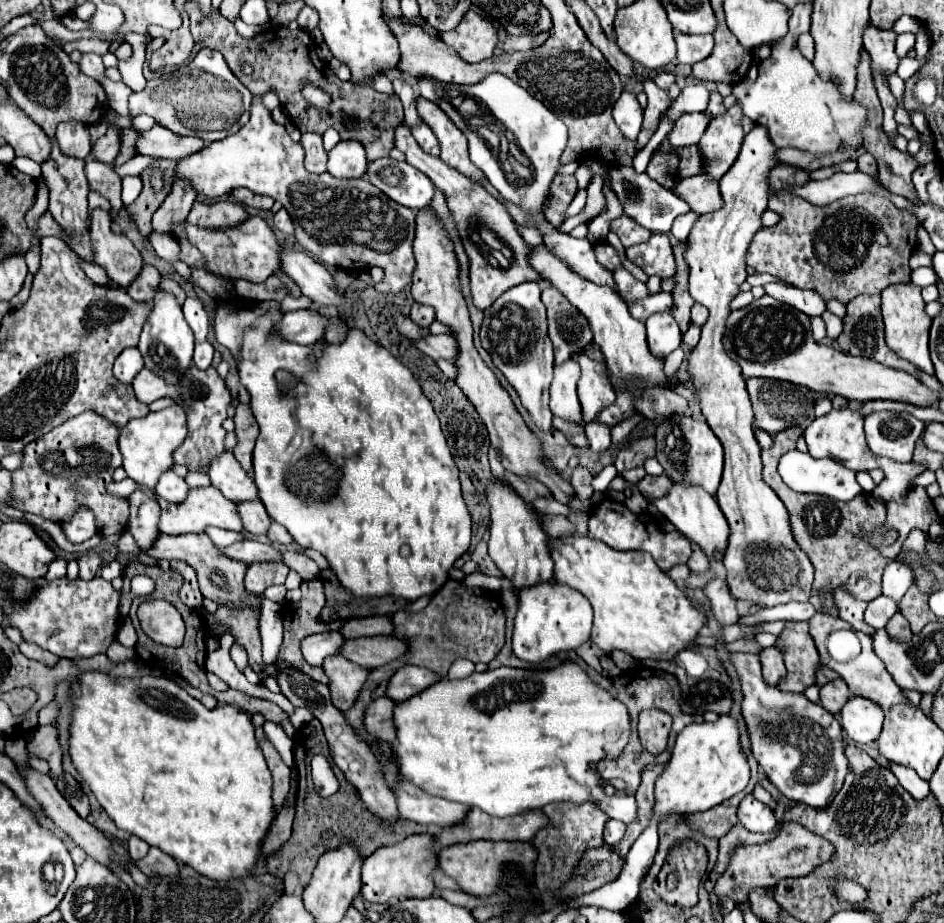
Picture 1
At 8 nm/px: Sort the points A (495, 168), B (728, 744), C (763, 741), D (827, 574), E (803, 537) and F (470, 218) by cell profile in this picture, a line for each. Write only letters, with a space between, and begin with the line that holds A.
A
B
C
D E
F

